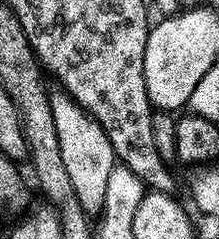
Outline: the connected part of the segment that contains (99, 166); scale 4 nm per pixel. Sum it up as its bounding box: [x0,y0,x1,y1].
[31,58,117,213]

